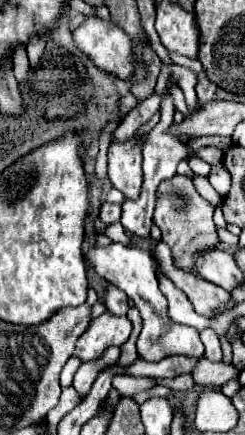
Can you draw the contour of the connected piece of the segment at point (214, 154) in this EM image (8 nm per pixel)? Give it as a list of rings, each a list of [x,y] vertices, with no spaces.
[[[200,148],[200,150],[196,152],[196,156],[202,158],[202,160],[206,160],[208,164],[220,164],[224,152],[222,152],[220,148]]]

